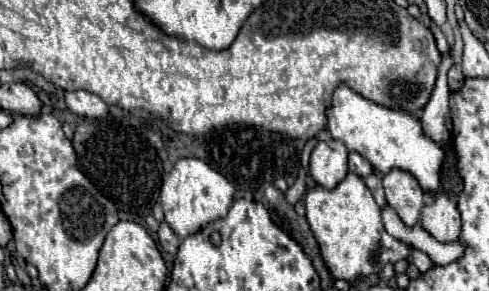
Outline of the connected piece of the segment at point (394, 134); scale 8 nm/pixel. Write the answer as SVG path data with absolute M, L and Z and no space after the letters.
M345 85L335 89L331 103L333 107L327 111L327 125L333 139L343 141L349 151L355 151L371 161L375 171L385 175L391 169L403 169L419 181L425 193L439 193L445 151L423 131L419 117L403 109L389 109L377 105Z

